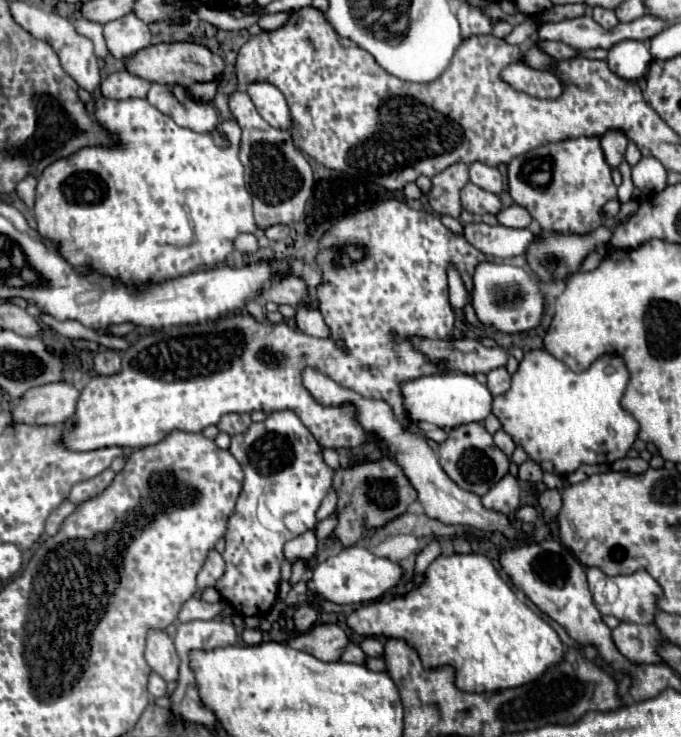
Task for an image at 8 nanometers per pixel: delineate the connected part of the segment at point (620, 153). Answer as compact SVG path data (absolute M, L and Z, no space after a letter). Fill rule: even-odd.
M610 130L610 132L606 132L602 136L600 146L602 146L604 158L606 158L606 162L608 162L610 168L618 168L620 166L620 160L624 160L626 144L628 144L628 138L622 132Z

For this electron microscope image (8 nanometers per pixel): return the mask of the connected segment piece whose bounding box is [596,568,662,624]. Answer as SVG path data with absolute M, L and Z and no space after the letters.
M644 568L612 580L618 586L618 598L612 604L596 604L600 614L612 614L622 622L650 624L656 614L656 598L662 594L658 582Z

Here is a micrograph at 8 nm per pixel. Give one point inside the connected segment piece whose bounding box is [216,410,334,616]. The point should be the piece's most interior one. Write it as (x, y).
(286, 478)

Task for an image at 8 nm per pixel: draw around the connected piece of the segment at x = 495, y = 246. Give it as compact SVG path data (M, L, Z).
M472 222L464 226L464 238L484 252L486 256L510 258L524 254L528 244L536 238L528 228L506 228L506 226L488 226L484 222Z

